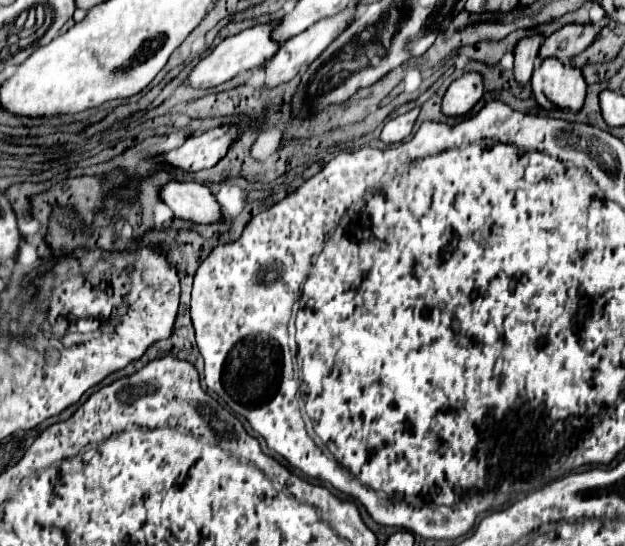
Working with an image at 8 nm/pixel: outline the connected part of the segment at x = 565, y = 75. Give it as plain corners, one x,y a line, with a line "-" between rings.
557,58
543,60
533,72
533,98
543,110
571,110
581,112
587,96
587,84
581,70
571,64
557,62

